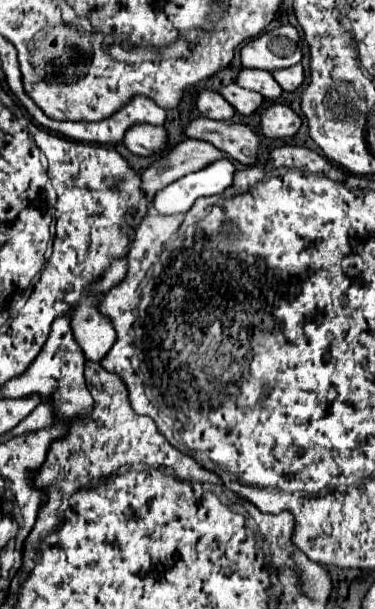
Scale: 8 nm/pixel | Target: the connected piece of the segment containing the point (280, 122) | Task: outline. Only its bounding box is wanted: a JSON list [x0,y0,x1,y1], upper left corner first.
[260,104,300,138]

